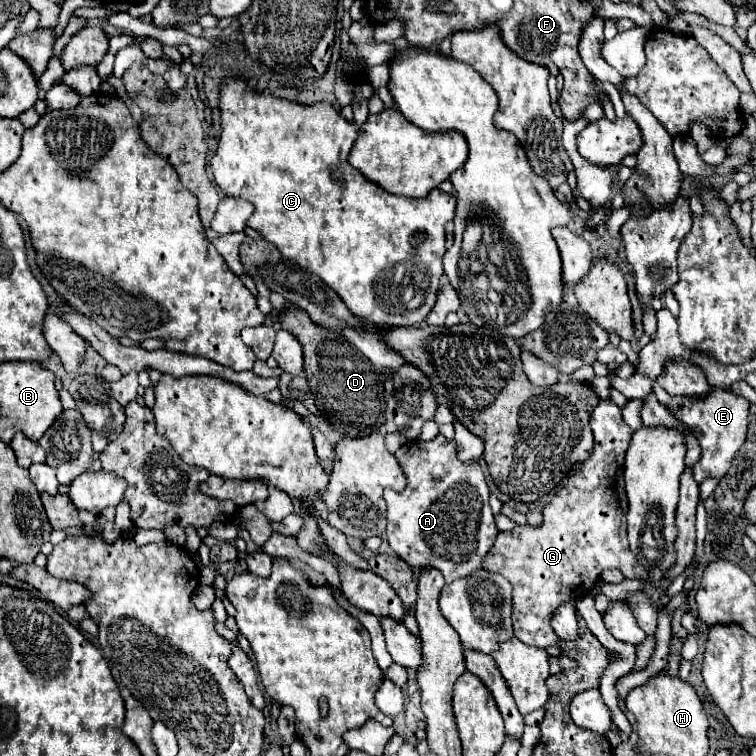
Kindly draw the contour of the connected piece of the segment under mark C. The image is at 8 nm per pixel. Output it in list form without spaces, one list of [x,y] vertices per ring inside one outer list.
[[[230,78],[230,80],[224,80],[224,84],[222,84],[220,110],[222,110],[222,136],[220,136],[218,150],[216,150],[210,164],[212,164],[216,184],[222,188],[222,192],[226,196],[240,196],[254,206],[254,212],[248,218],[246,226],[260,232],[262,238],[266,238],[270,244],[274,244],[280,250],[280,254],[284,254],[284,258],[294,260],[296,264],[304,266],[306,270],[310,270],[312,274],[322,278],[342,298],[342,302],[348,306],[348,310],[352,310],[352,314],[356,318],[366,320],[366,322],[374,322],[380,326],[418,326],[418,324],[422,324],[426,320],[426,316],[430,314],[432,306],[436,304],[436,292],[440,286],[440,276],[444,274],[444,270],[442,270],[442,256],[446,252],[444,226],[446,226],[446,222],[454,220],[456,194],[444,194],[442,190],[436,188],[426,198],[412,200],[406,196],[394,196],[394,194],[382,190],[378,184],[364,178],[356,168],[352,168],[348,164],[350,146],[354,146],[354,142],[358,138],[358,126],[346,122],[340,116],[340,112],[336,112],[328,102],[320,102],[314,106],[300,106],[300,104],[290,102],[290,100],[280,100],[280,98],[270,98],[266,94],[258,94],[258,92],[250,90],[244,80]]]

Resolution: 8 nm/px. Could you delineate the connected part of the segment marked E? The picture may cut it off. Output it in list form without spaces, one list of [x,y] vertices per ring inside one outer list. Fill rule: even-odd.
[[[654,381],[652,392],[657,399],[666,408],[670,408],[674,412],[674,416],[684,422],[694,436],[700,442],[702,448],[702,456],[700,460],[694,464],[694,480],[702,482],[706,478],[716,478],[722,480],[730,466],[734,456],[738,454],[738,450],[744,446],[746,442],[746,434],[748,434],[748,408],[750,402],[742,396],[736,396],[730,392],[730,388],[720,390],[720,388],[712,388],[704,398],[684,398],[684,396],[670,396],[659,384]]]

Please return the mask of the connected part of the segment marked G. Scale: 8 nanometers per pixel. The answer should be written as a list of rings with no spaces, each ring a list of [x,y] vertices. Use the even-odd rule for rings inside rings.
[[[600,400],[598,406],[592,412],[590,426],[594,432],[594,452],[588,458],[588,462],[580,464],[574,474],[566,478],[566,482],[558,488],[554,494],[554,500],[544,508],[544,524],[540,530],[532,526],[514,528],[510,532],[498,532],[496,542],[492,550],[486,554],[482,566],[488,572],[498,572],[514,586],[514,610],[512,610],[512,622],[514,622],[514,636],[522,640],[528,646],[546,648],[552,644],[558,644],[556,634],[552,634],[550,618],[552,610],[560,606],[560,602],[578,600],[588,596],[596,580],[600,578],[600,572],[606,568],[618,568],[624,578],[640,578],[644,580],[644,574],[648,574],[634,558],[634,554],[628,548],[626,538],[626,512],[628,512],[628,500],[624,498],[624,476],[622,476],[622,464],[624,454],[628,450],[628,442],[632,436],[632,430],[622,420],[620,408],[612,400]]]

